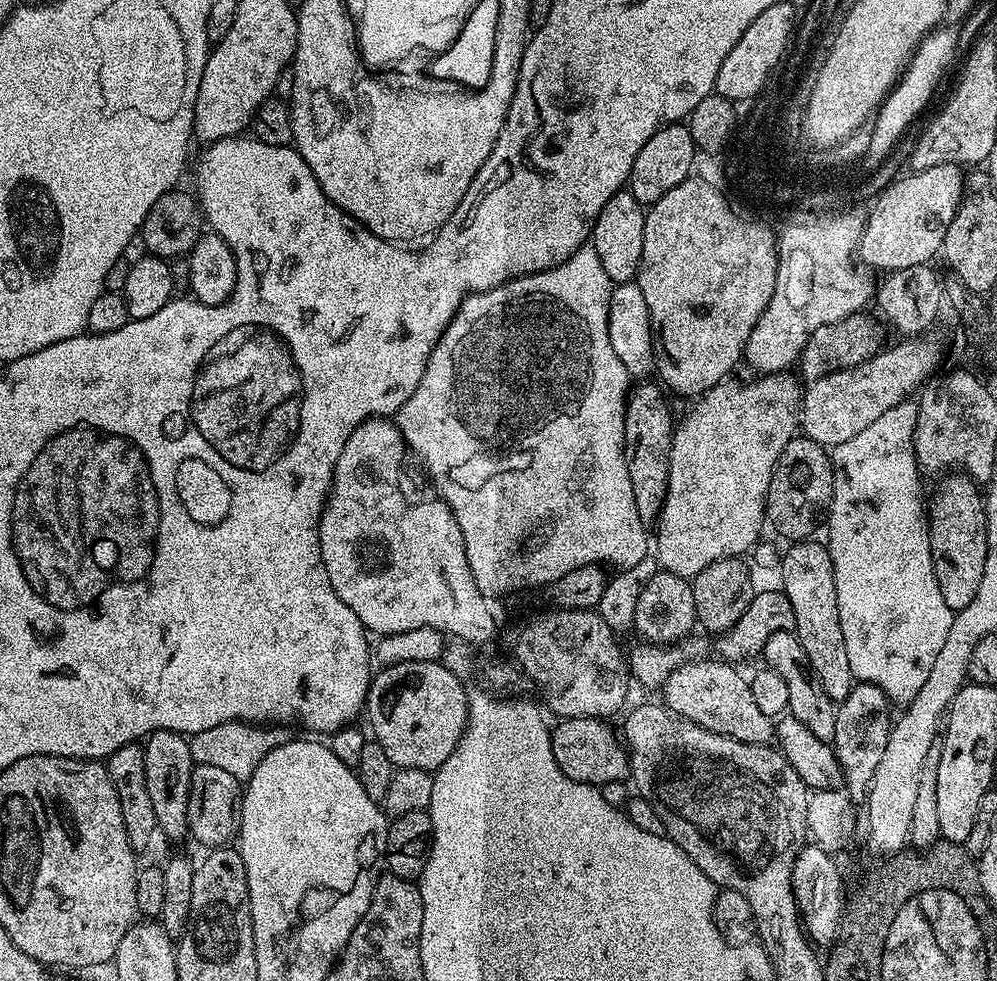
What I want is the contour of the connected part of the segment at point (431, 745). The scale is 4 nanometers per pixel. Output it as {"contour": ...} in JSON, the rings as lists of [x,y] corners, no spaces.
{"contour":[[[440,660],[430,662],[398,662],[389,668],[381,667],[368,686],[366,716],[372,727],[371,735],[386,750],[386,758],[396,768],[417,768],[435,773],[450,758],[454,746],[464,733],[468,719],[469,693],[464,692],[461,677],[453,674]]]}

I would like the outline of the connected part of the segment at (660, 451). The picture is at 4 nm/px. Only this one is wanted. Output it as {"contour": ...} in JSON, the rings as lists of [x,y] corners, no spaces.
{"contour":[[[640,382],[628,393],[628,399],[624,401],[624,457],[626,458],[626,470],[630,470],[630,486],[634,490],[634,506],[638,509],[638,518],[645,522],[655,522],[660,518],[660,512],[664,509],[668,483],[670,482],[670,450],[672,449],[672,433],[674,431],[674,419],[668,409],[669,397],[665,389],[659,383]]]}

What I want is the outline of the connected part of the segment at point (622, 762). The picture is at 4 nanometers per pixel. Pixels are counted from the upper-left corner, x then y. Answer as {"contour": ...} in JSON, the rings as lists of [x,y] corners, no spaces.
{"contour":[[[569,716],[561,719],[557,728],[551,729],[554,762],[579,784],[603,786],[627,781],[630,776],[630,757],[621,737],[612,733],[611,723],[595,716]]]}

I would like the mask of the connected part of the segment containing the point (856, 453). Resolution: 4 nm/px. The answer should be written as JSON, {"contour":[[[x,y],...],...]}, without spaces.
{"contour":[[[903,400],[875,422],[870,422],[862,434],[854,434],[854,438],[831,449],[834,494],[826,513],[826,547],[834,566],[838,618],[842,622],[842,638],[846,641],[852,679],[880,688],[893,705],[899,706],[909,704],[914,694],[922,690],[942,646],[946,646],[954,615],[942,599],[942,590],[938,590],[938,578],[934,574],[926,492],[924,496],[920,489],[922,473],[914,450],[917,418],[917,401]]]}

